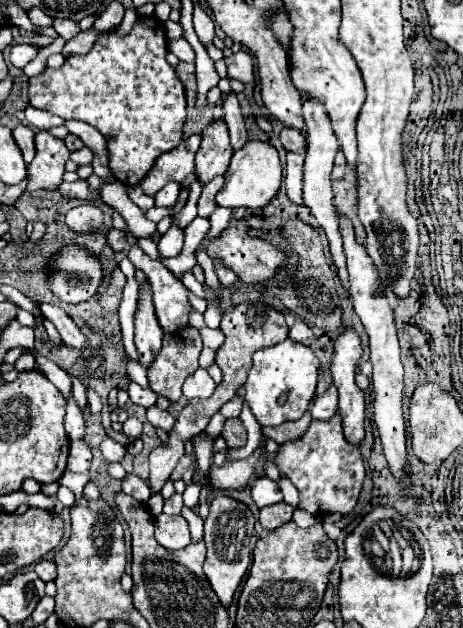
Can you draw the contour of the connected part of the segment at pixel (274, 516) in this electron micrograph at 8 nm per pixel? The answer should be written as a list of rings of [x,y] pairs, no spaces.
[[[278,502],[278,504],[274,504],[274,506],[260,508],[258,520],[260,520],[260,524],[262,524],[264,528],[276,530],[276,528],[280,528],[284,522],[288,522],[288,520],[292,518],[292,512],[294,512],[294,508],[292,508],[290,504]]]

